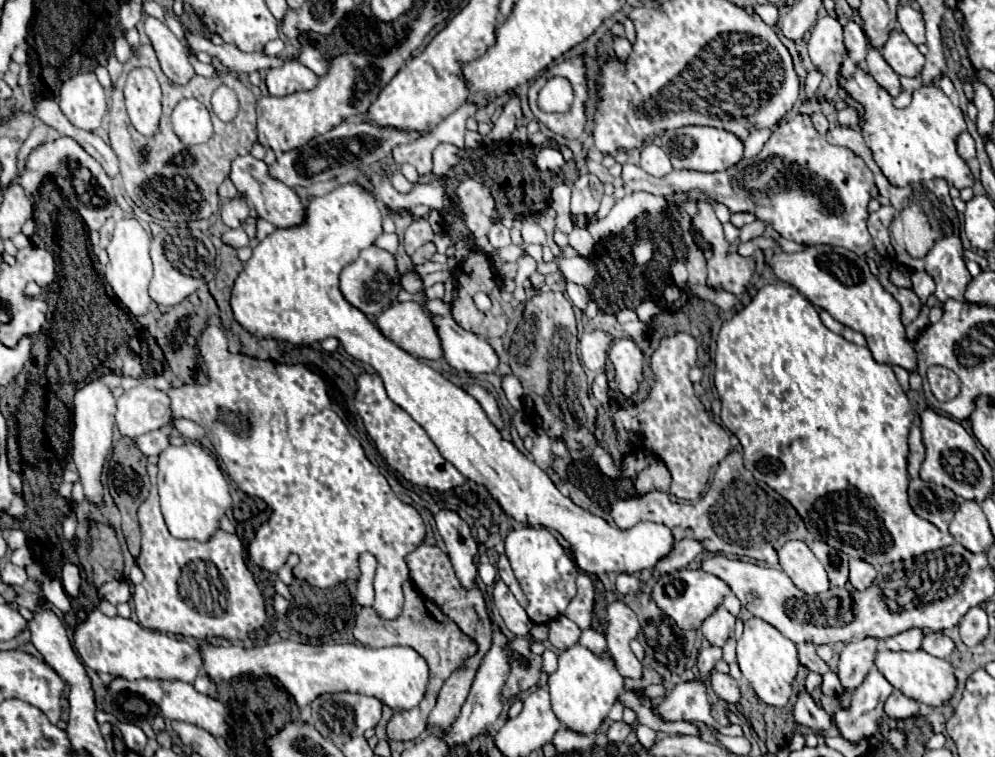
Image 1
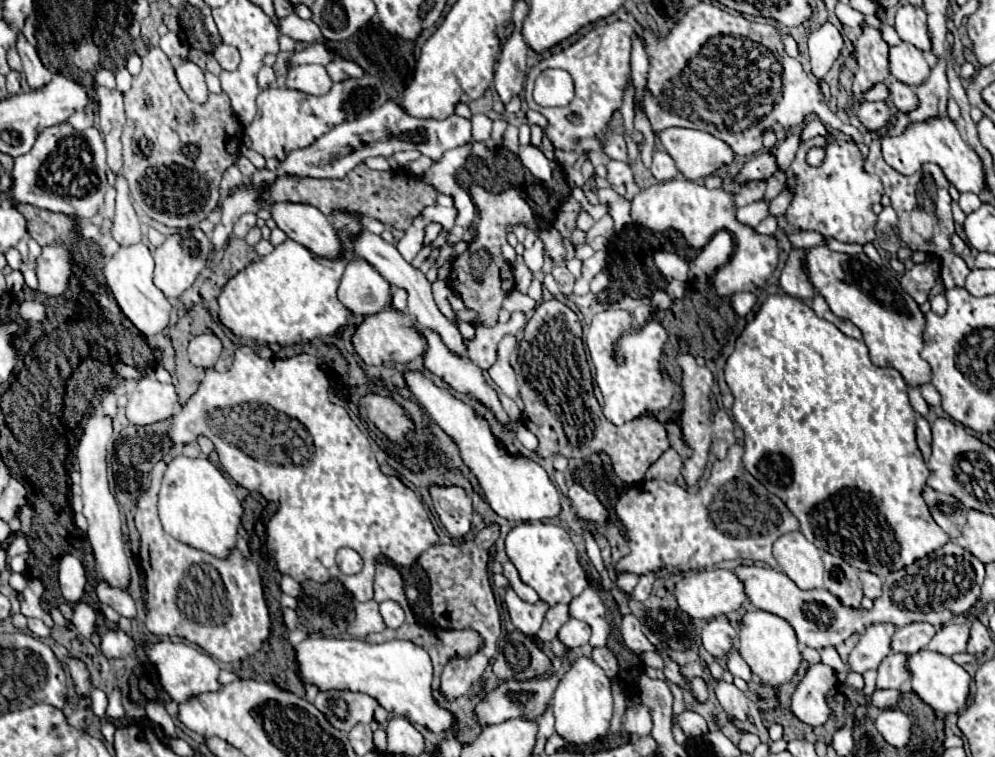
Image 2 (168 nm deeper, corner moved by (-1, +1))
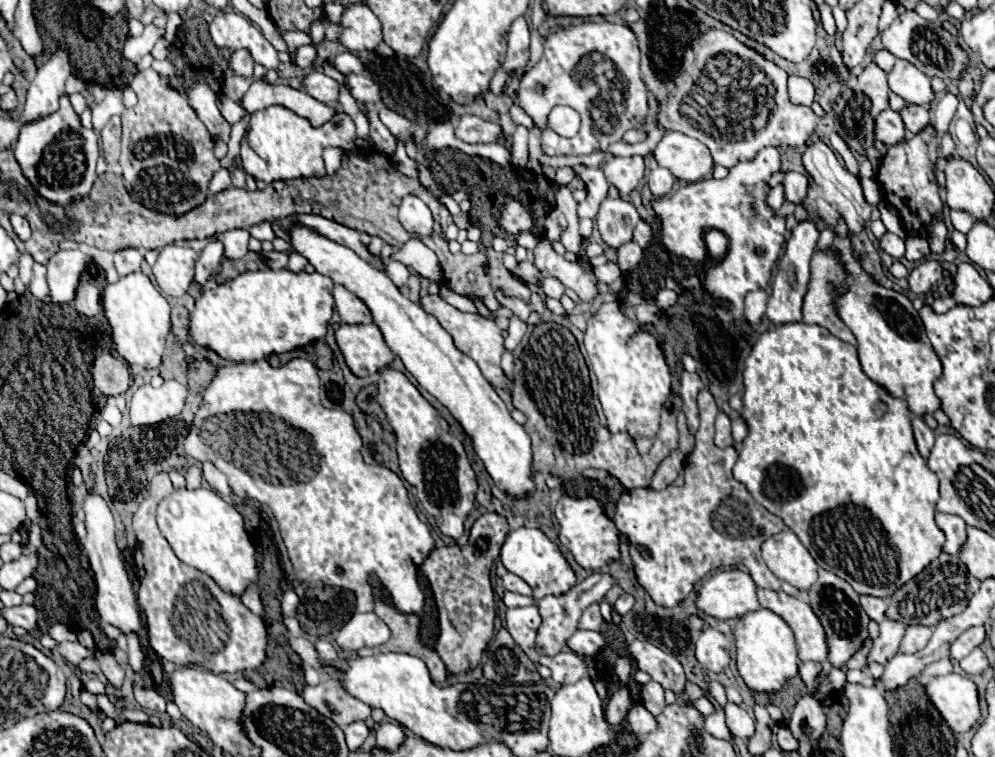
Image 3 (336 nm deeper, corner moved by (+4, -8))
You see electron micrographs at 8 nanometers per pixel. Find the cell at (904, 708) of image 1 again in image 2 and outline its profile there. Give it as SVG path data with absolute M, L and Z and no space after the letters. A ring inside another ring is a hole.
M875 688L871 694L871 702L877 708L895 708L899 700L899 692L897 690L879 690Z

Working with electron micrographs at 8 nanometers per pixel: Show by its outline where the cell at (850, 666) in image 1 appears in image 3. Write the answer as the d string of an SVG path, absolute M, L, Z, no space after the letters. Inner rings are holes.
M884 619L880 623L880 635L874 639L872 649L868 653L868 663L886 663L890 657L894 657L898 653L898 645L900 639L904 637L904 625L892 619Z

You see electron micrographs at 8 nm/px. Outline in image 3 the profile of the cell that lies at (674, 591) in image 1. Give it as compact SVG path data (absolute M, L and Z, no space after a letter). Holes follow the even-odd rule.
M724 569L704 581L696 595L696 607L704 615L728 621L742 617L746 611L760 609L760 603L756 599L756 585L748 573Z

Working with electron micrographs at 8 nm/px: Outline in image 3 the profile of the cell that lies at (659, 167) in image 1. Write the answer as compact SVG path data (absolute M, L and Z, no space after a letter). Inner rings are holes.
M654 169L650 171L650 177L648 177L648 187L650 191L654 193L654 197L662 197L662 195L668 195L672 191L672 185L674 185L674 177L668 169Z

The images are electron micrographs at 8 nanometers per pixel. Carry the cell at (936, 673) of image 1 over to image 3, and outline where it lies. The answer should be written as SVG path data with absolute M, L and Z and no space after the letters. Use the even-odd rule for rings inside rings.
M956 673L936 677L924 685L924 693L954 733L964 733L978 723L978 691L968 677Z

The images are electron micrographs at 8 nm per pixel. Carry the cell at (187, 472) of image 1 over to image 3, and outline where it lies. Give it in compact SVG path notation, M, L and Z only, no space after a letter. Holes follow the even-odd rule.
M174 489L158 505L156 519L158 529L170 543L176 557L186 565L210 575L226 593L240 595L248 583L254 583L258 579L254 545L248 539L242 515L214 489Z

